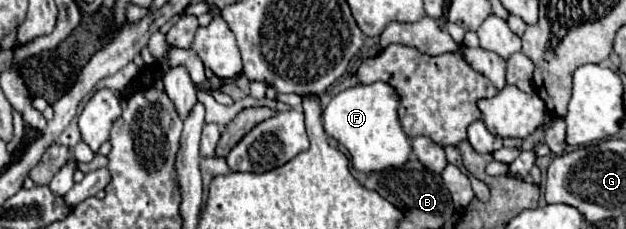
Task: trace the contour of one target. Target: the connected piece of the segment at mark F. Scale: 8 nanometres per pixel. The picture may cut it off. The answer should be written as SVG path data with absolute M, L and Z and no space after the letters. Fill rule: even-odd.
M382 81L370 85L358 83L356 87L344 89L330 99L330 103L322 113L324 131L348 149L352 157L352 167L356 171L370 173L386 167L400 167L408 161L412 147L410 139L404 135L398 123L396 107L398 97L394 95L394 89L388 83Z

